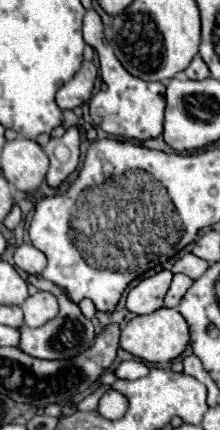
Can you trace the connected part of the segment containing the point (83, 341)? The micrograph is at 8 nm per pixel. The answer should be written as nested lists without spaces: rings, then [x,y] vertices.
[[[29,275],[27,281],[38,290],[49,291],[51,294],[55,294],[55,298],[59,300],[59,314],[53,320],[45,322],[41,328],[29,328],[25,324],[21,328],[17,328],[19,334],[21,334],[19,348],[25,354],[29,354],[33,358],[39,358],[39,360],[69,360],[69,358],[85,352],[85,348],[89,348],[93,344],[93,338],[95,338],[91,320],[81,314],[79,306],[73,304],[73,300],[69,300],[69,296],[65,296],[63,288],[57,288],[50,281],[40,279],[34,275]]]

